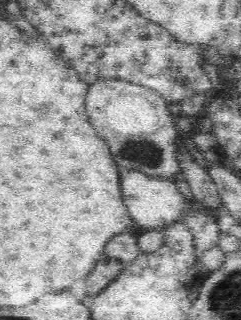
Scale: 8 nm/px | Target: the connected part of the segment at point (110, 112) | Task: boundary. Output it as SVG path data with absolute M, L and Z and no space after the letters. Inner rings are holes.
M93 83L89 87L85 99L87 115L91 125L95 127L97 135L109 143L111 151L119 151L127 143L151 143L159 149L161 163L165 163L165 177L174 180L175 175L182 171L177 153L179 142L176 142L178 129L175 117L169 112L168 102L153 88L129 83ZM169 139L171 139L171 155L169 153Z

